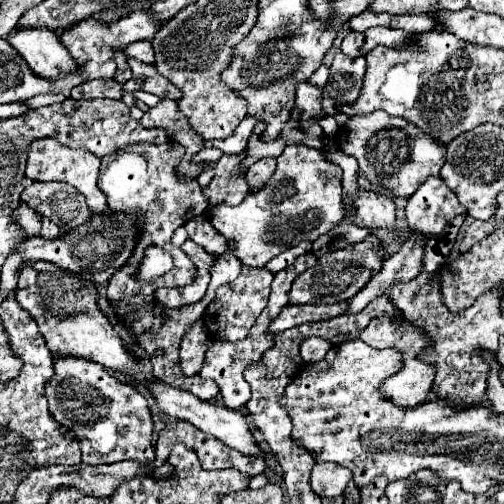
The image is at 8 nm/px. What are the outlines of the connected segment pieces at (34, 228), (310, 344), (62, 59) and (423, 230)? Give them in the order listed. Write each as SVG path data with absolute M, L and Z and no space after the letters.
M20 202L18 208L12 212L12 218L14 218L14 224L20 226L20 230L24 232L26 238L32 238L32 236L40 236L40 228L42 228L42 216L32 210L26 202Z
M315 336L306 338L302 340L302 346L300 346L300 356L304 362L318 362L326 356L327 352L330 350L329 341L324 340L324 338L318 338Z
M30 28L14 30L6 42L18 50L18 54L28 62L34 74L42 78L58 78L62 74L74 72L74 62L68 50L60 44L58 36L52 30Z
M430 176L406 204L406 222L408 228L416 234L436 236L444 226L466 210L456 200L454 192L444 184L442 178Z

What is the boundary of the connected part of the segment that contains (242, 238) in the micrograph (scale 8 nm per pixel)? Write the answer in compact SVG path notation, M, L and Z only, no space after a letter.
M288 146L278 156L278 166L276 166L274 176L270 178L270 182L262 190L248 194L240 206L218 206L212 214L212 224L220 234L226 236L226 240L234 242L234 246L236 246L234 254L242 264L260 268L270 258L278 256L286 248L296 246L302 240L314 242L318 236L332 230L344 218L340 180L342 180L342 170L336 164L328 162L322 156L322 152L312 150L308 146Z

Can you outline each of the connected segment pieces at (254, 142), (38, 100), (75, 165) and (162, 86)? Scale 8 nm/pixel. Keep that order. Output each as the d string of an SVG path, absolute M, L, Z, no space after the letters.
M250 136L248 140L248 146L246 146L246 156L244 160L240 162L240 172L244 172L246 168L250 168L256 160L260 158L266 158L266 156L278 156L282 150L286 148L286 142L284 140L272 140L272 142L262 142L260 138L256 136Z
M46 94L46 96L36 96L36 98L28 100L26 104L28 104L30 108L38 108L38 106L56 104L56 102L62 102L62 100L66 100L66 96L64 96L64 94Z
M40 138L40 140L30 142L26 154L28 154L28 158L26 158L26 176L30 180L36 180L36 182L48 182L48 180L66 182L66 184L74 186L80 194L84 194L86 204L90 206L92 212L96 212L96 214L108 212L106 198L104 198L104 194L96 186L96 182L98 182L98 170L100 170L98 156L90 154L88 150L68 148L68 146L60 144L54 138Z
M128 58L128 66L132 68L132 78L124 84L124 92L134 92L134 90L144 90L144 92L152 92L160 98L172 98L172 100L180 100L182 98L182 90L178 90L172 82L168 82L166 78L162 78L154 64L144 64L138 62L136 58Z

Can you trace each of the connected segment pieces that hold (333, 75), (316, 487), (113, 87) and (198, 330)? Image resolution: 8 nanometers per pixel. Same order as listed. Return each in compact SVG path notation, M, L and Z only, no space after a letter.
M342 52L334 56L334 62L330 66L330 78L326 82L326 90L330 92L330 98L334 104L350 104L358 98L362 90L362 80L364 80L364 70L366 70L366 60L360 58L350 58Z
M316 462L314 468L312 468L310 486L318 496L334 498L334 496L340 496L346 490L350 478L352 478L350 470L344 470L338 464Z
M98 78L84 82L80 86L74 86L70 90L70 98L82 100L82 98L112 98L120 100L122 98L122 84L118 84L112 78Z
M198 320L182 338L180 346L180 368L186 376L198 374L204 362L207 350L206 341L209 339L204 321Z

